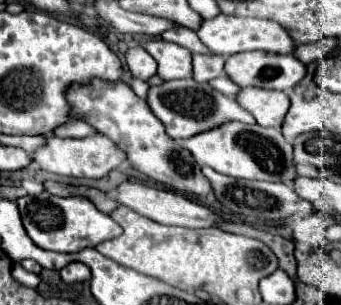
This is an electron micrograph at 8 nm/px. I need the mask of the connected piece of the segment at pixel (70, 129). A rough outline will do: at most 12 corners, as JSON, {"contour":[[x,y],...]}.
{"contour":[[75,120],[60,126],[54,135],[61,138],[84,138],[97,131]]}

